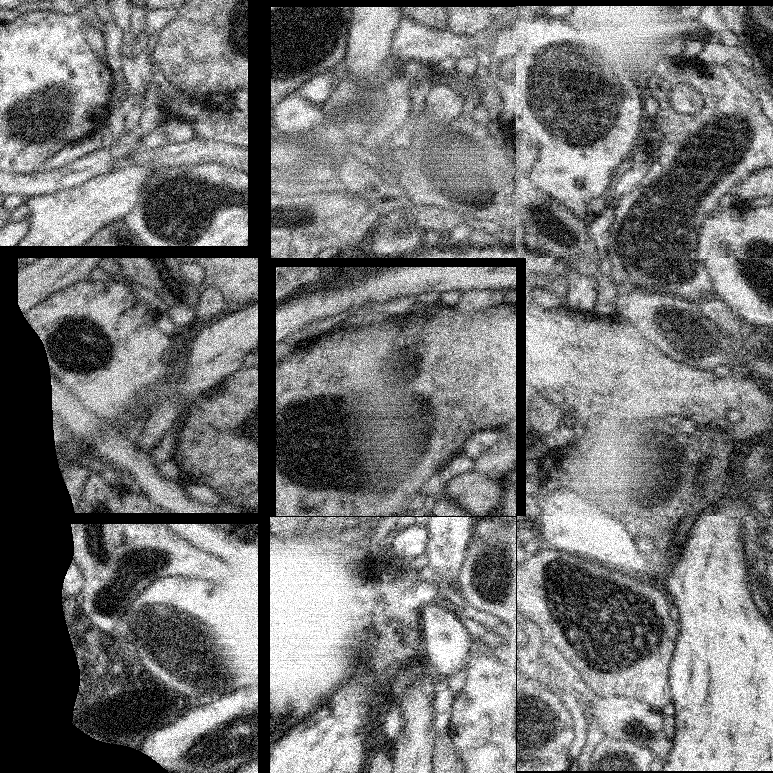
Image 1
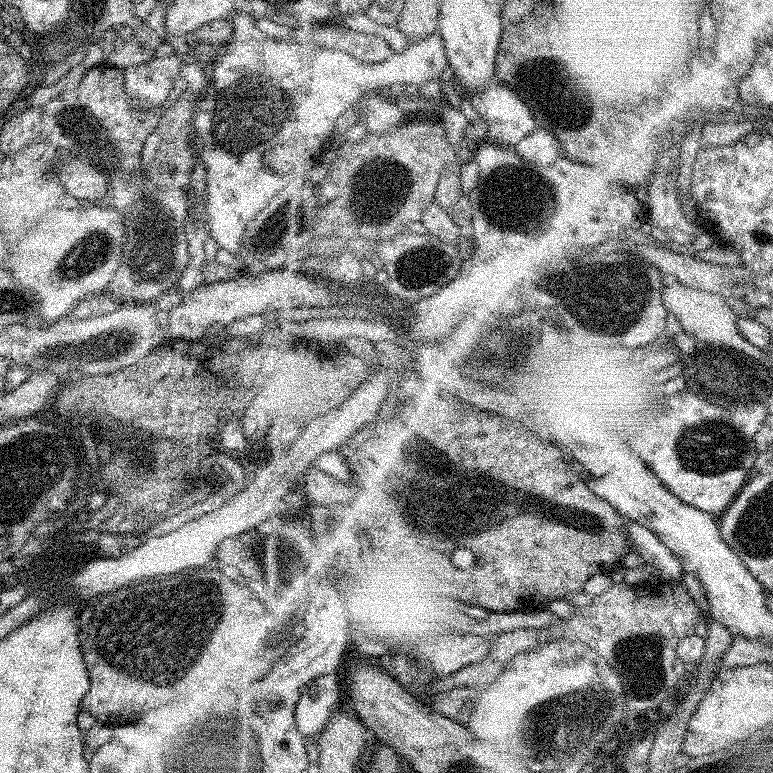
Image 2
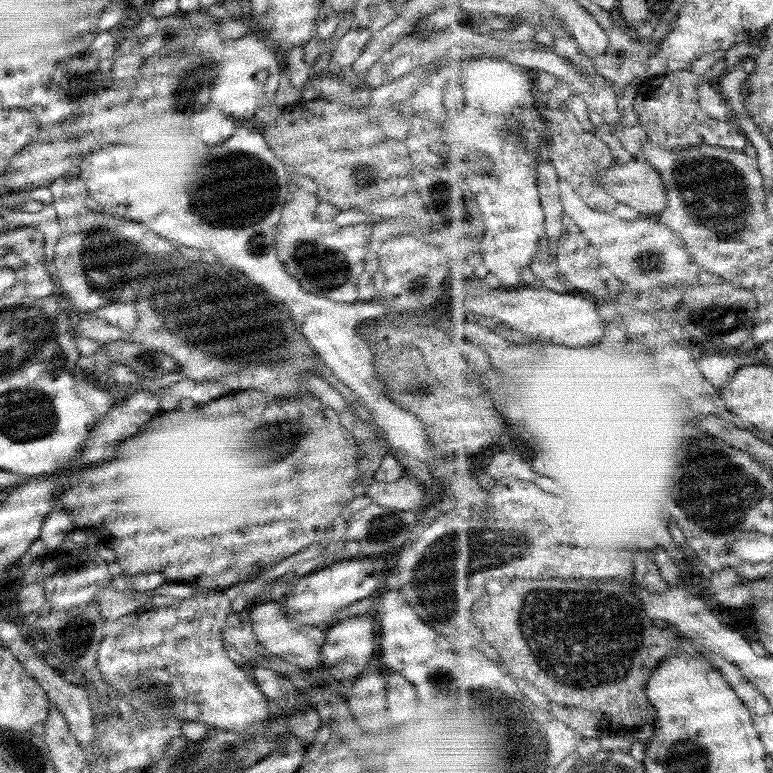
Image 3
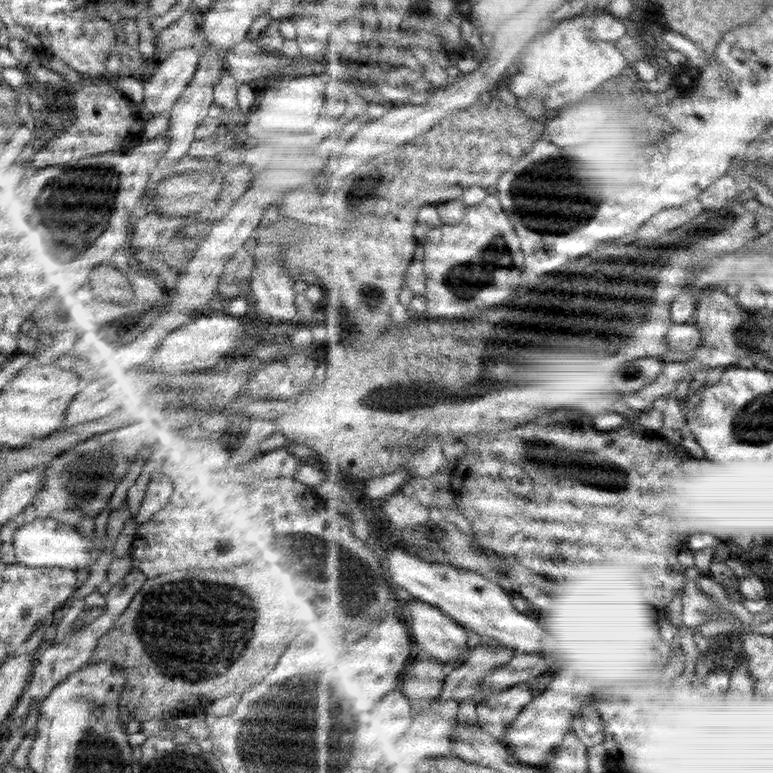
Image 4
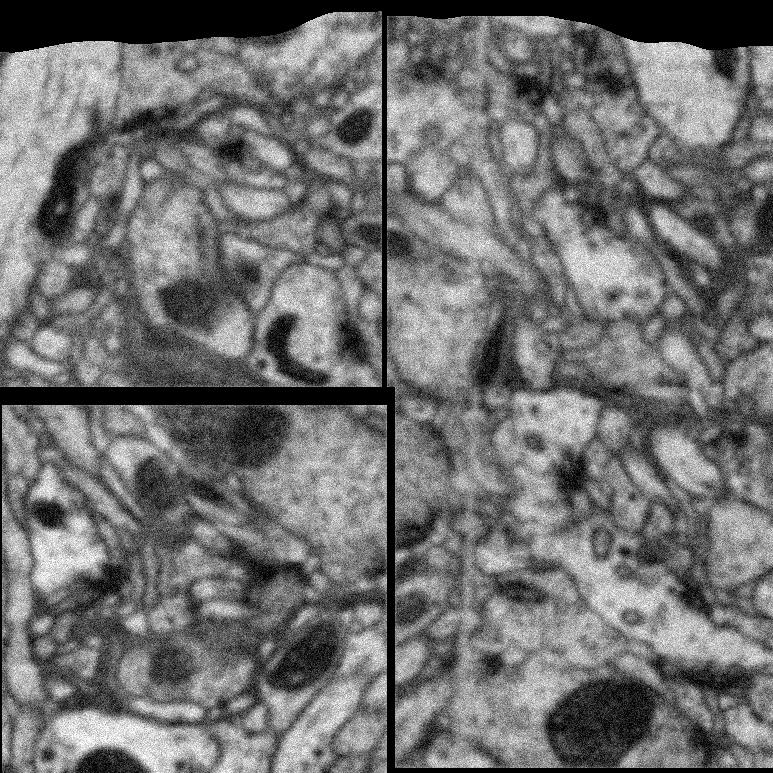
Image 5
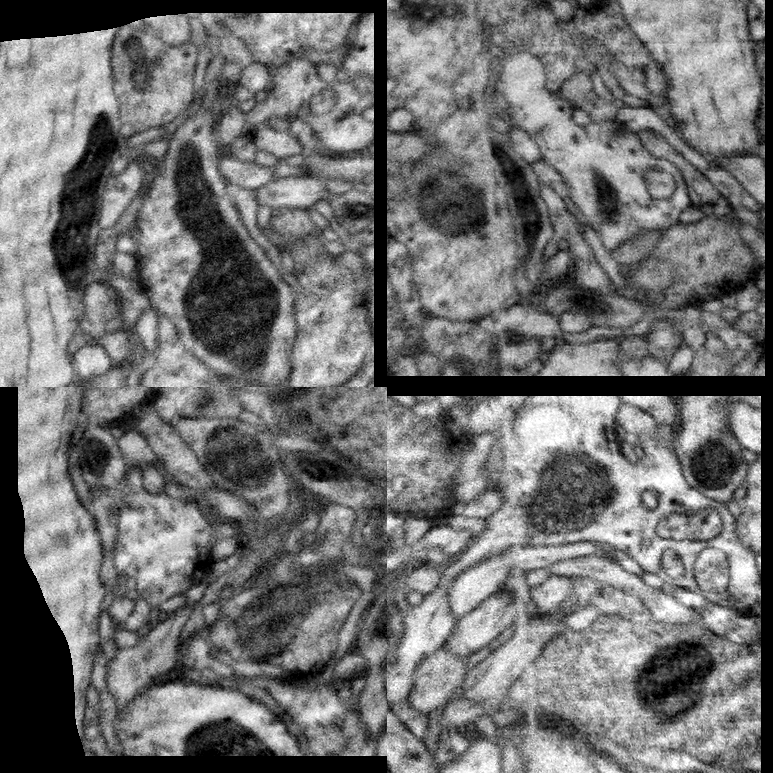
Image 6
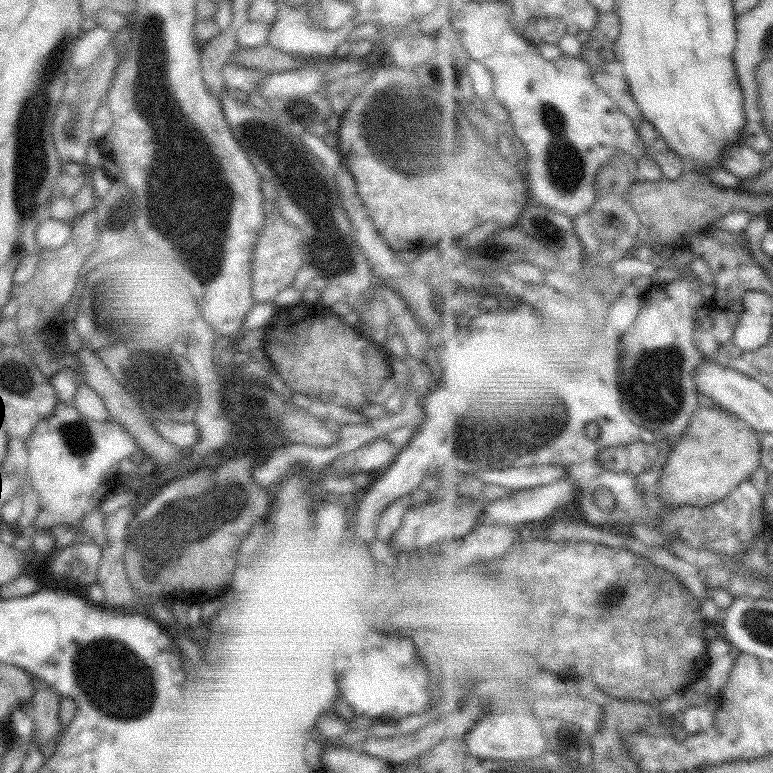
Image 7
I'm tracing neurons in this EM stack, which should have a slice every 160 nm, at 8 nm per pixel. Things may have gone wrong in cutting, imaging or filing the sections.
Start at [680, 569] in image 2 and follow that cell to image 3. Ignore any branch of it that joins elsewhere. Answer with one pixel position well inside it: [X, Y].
[57, 528]

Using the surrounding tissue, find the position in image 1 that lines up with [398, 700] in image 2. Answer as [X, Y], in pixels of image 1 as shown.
[362, 640]

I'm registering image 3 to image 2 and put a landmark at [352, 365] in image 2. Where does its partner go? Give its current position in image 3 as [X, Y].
[389, 365]

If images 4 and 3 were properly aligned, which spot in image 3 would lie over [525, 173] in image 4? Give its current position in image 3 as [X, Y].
[263, 166]

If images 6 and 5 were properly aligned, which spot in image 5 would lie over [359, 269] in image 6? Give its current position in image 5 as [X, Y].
[337, 287]

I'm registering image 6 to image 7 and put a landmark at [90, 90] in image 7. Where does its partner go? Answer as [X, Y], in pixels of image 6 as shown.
[124, 209]

